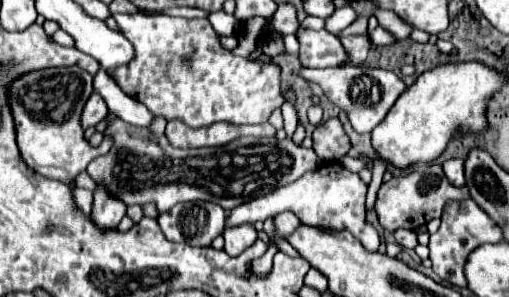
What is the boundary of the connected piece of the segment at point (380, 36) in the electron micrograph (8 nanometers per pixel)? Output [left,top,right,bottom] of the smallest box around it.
[368,27,396,49]

